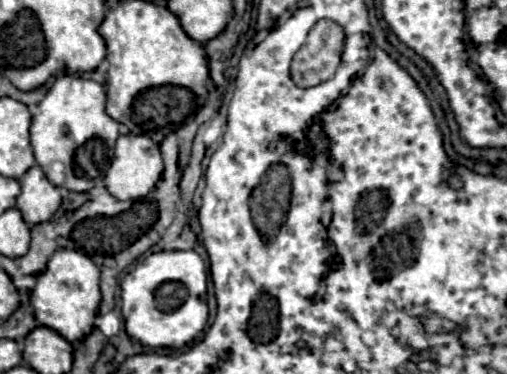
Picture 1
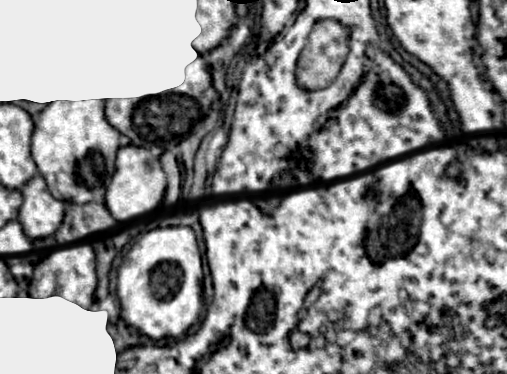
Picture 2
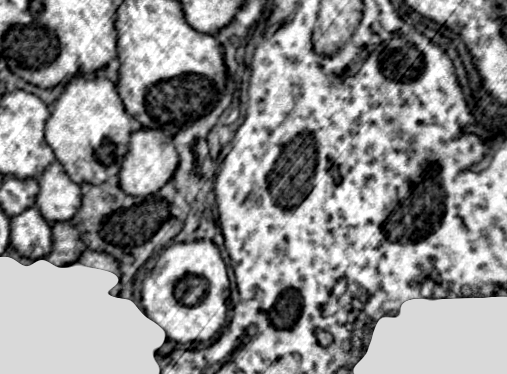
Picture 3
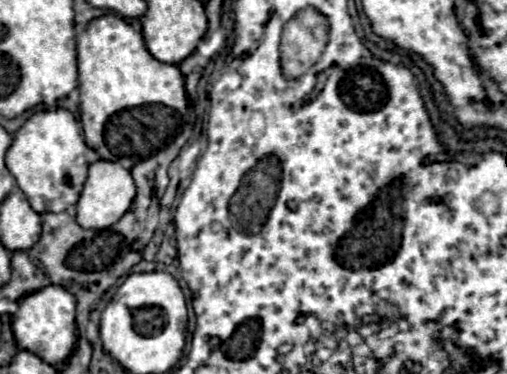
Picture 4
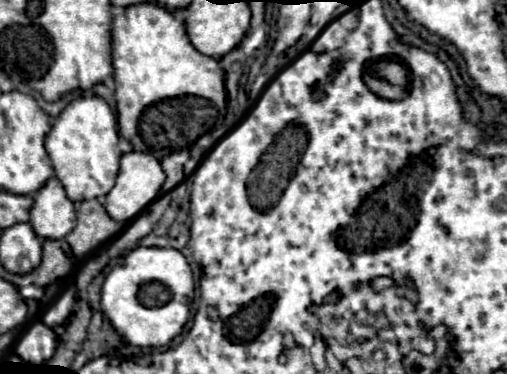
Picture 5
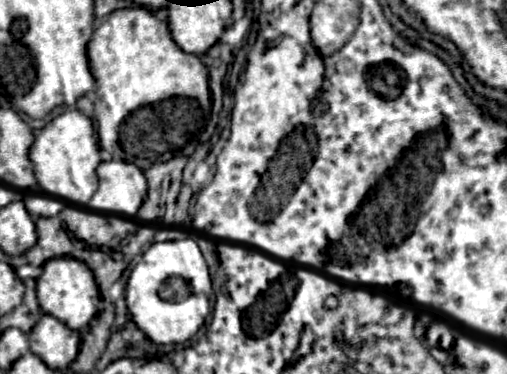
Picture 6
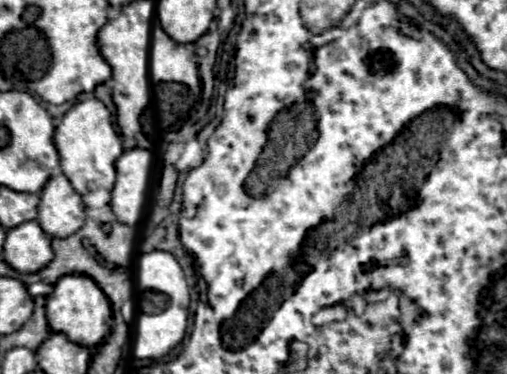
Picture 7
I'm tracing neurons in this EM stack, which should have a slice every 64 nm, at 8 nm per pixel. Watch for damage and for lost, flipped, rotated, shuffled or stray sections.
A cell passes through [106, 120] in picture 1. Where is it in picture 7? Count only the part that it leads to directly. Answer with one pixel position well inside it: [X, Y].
[88, 143]

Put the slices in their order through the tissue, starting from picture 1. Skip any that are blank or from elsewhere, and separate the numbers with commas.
1, 2, 3, 4, 5, 6, 7

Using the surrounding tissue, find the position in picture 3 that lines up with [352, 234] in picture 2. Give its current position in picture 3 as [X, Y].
[375, 225]

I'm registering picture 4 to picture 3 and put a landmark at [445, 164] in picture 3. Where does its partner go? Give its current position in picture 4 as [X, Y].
[405, 197]

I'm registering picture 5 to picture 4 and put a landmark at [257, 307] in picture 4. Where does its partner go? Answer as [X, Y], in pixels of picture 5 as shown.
[265, 290]

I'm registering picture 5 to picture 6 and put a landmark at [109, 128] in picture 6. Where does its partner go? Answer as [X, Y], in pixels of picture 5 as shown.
[128, 121]

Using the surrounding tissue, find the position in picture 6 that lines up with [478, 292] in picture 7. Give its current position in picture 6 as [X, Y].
[475, 316]

